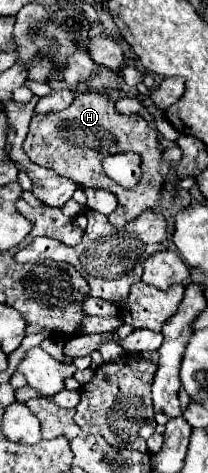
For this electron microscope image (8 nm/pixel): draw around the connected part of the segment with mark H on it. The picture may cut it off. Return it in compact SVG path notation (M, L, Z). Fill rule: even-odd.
M90 90L80 92L74 98L74 102L62 112L44 114L44 116L34 114L30 122L28 138L24 140L24 150L32 162L52 168L60 176L76 180L80 186L94 186L94 188L104 188L108 192L114 192L118 196L120 206L116 210L116 216L110 216L110 222L118 228L138 218L138 214L146 210L154 210L162 202L162 186L172 168L172 162L162 158L164 146L160 144L158 132L156 128L150 126L150 122L146 122L140 114L134 114L134 116L118 114L114 110L112 98L108 98L106 102L106 94L90 92ZM122 150L134 150L142 156L144 176L142 176L142 184L138 184L134 192L124 192L120 184L114 184L114 180L110 180L102 172L102 158Z

